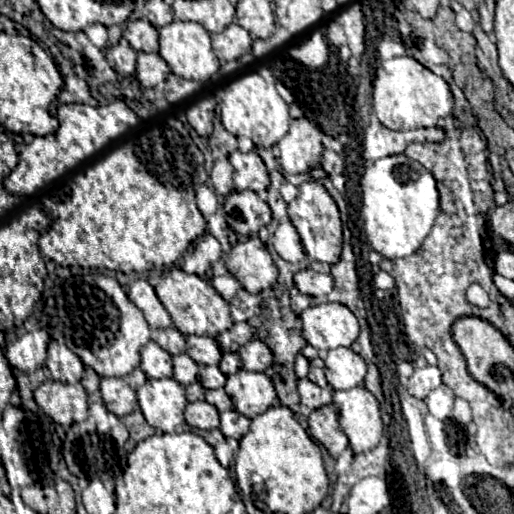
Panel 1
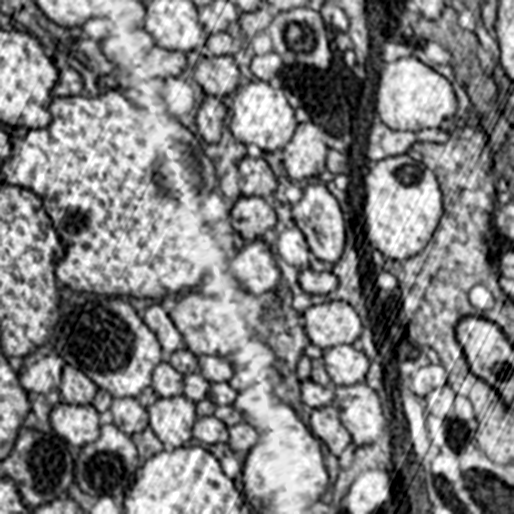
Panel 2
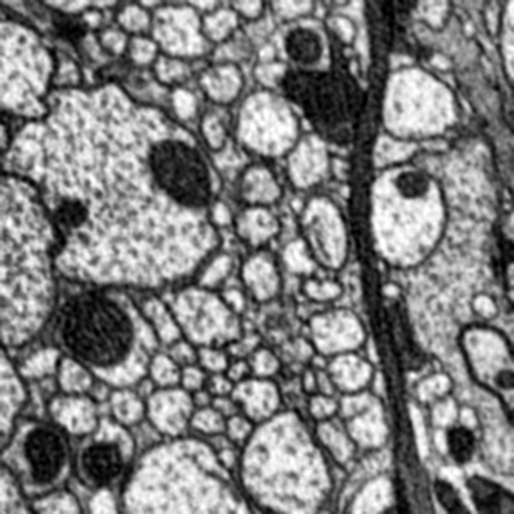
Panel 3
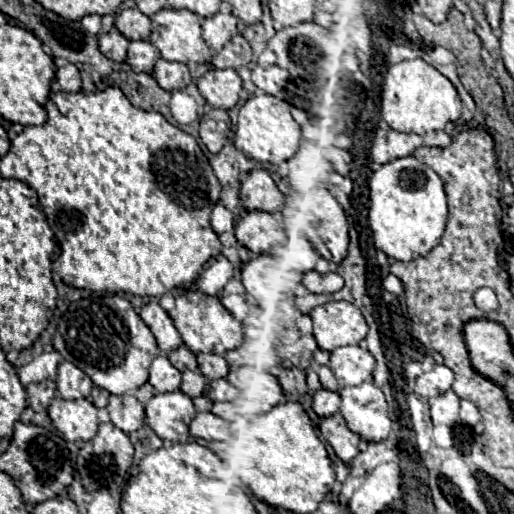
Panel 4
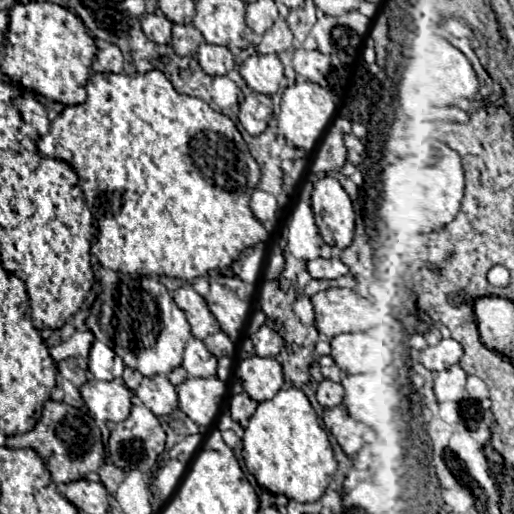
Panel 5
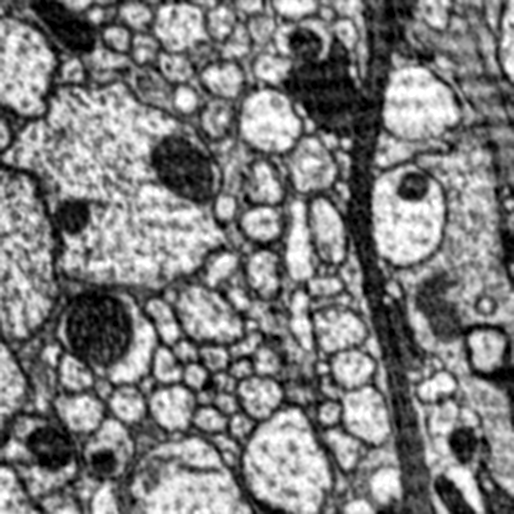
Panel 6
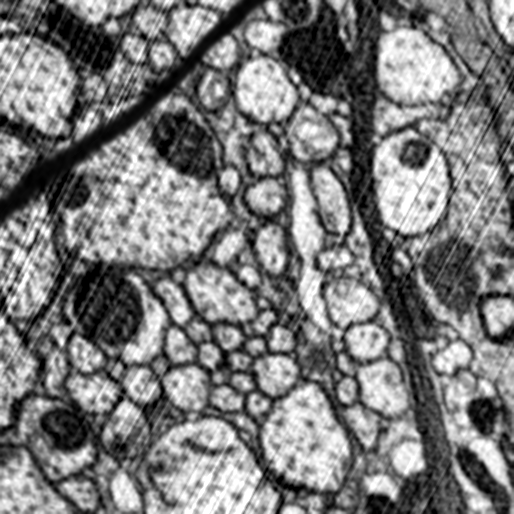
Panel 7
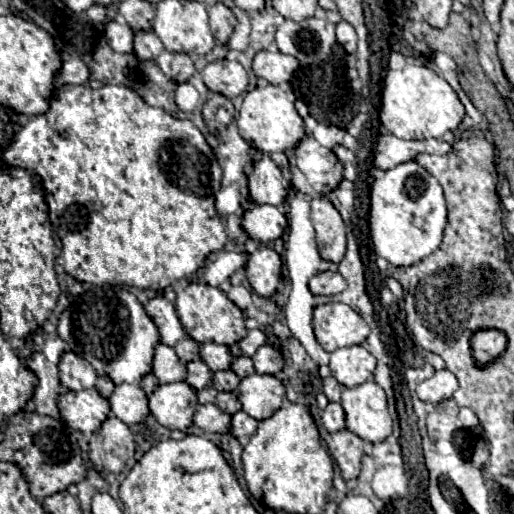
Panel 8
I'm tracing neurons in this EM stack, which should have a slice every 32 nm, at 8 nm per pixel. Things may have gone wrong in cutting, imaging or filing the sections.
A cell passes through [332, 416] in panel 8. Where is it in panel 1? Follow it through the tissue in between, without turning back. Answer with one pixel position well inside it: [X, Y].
[309, 394]

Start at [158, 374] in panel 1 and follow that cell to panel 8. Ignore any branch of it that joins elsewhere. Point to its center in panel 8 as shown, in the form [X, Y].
[168, 369]

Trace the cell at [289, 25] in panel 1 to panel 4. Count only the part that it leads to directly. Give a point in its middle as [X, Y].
[290, 1]

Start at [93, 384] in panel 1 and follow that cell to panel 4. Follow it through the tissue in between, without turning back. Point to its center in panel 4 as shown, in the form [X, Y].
[100, 397]

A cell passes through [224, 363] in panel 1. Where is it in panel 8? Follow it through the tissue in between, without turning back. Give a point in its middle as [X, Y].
[244, 366]

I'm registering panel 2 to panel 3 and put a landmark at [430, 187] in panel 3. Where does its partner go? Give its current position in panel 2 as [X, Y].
[427, 178]

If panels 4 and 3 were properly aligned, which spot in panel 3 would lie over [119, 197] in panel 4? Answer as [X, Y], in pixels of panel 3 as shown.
[120, 191]

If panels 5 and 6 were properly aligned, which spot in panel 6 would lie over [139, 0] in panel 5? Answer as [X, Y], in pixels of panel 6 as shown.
[98, 12]

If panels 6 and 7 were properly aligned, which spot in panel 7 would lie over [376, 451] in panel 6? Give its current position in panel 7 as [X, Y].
[395, 425]

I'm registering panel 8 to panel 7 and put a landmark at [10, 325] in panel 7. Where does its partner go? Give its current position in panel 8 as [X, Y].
[4, 343]

